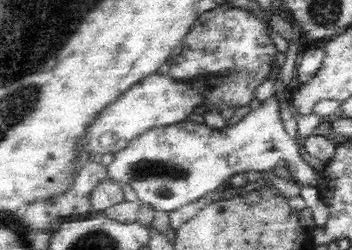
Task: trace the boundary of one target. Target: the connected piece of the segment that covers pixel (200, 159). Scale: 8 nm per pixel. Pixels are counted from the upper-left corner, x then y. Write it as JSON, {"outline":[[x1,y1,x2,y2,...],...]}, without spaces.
{"outline":[[274,93,259,102,259,106,251,109,242,120,221,129,209,128,204,123,196,123,190,119,152,128,113,154,114,159,107,166,108,178,122,186,131,186,140,202,147,204,155,212,173,212,185,204,199,200,209,192,220,189,235,174,273,169,280,160,288,164,293,180,301,187,318,188,320,175,315,174,313,167,301,157,297,144,285,130,280,113,279,97]]}

